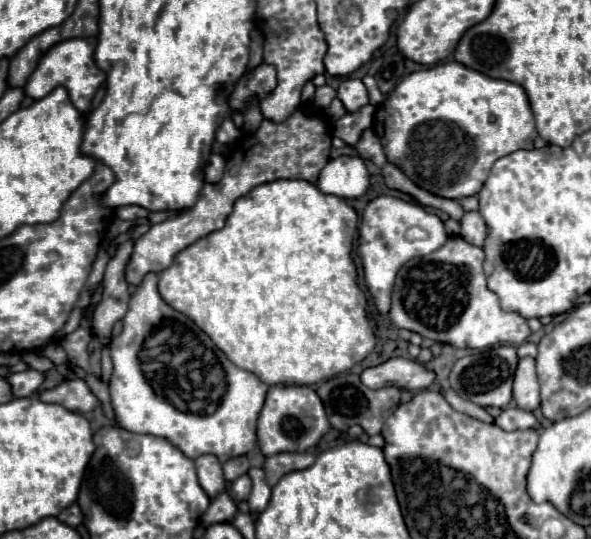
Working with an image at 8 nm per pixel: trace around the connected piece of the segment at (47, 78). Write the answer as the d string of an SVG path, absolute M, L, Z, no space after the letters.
M66 39L62 43L56 43L40 61L40 65L36 67L34 75L30 75L24 93L32 99L42 99L46 97L50 91L54 91L54 87L66 87L72 105L82 113L88 115L90 113L90 105L92 105L92 97L96 93L96 89L104 83L106 75L102 69L96 67L94 63L94 49L96 49L96 39Z

